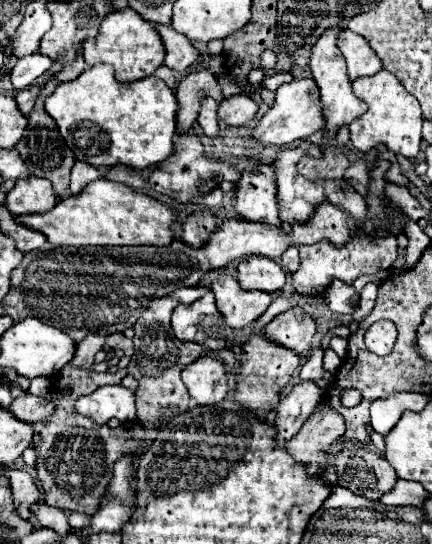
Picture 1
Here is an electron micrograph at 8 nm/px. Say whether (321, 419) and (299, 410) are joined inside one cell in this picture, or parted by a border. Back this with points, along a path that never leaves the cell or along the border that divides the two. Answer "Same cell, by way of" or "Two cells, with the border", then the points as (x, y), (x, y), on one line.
Two cells, with the border (286, 442), (290, 441), (300, 431), (300, 428), (302, 428), (304, 422), (310, 417), (310, 414), (312, 414), (312, 412), (315, 412), (317, 409)

